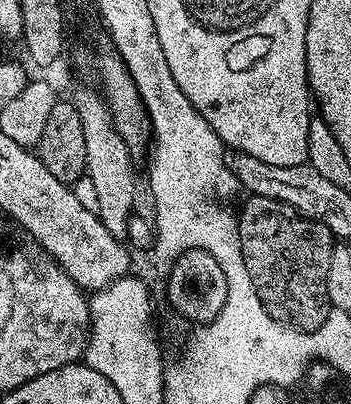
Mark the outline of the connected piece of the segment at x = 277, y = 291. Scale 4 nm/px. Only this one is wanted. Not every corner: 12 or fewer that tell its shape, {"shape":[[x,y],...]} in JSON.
{"shape":[[278,199],[236,212],[251,285],[288,327],[327,321],[335,237]]}

